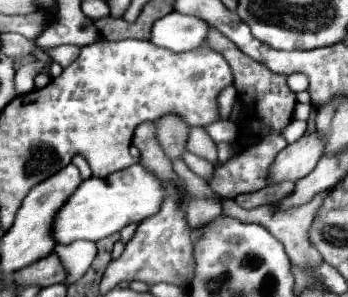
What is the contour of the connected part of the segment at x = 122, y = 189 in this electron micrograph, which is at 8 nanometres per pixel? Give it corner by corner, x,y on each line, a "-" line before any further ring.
140,163
116,171
106,179
90,177
80,183
76,193
72,193
70,199
58,209
58,215
54,215
52,239
58,245
68,245
78,239
100,241
112,233
118,233
128,223
140,223
142,219
154,215
162,205
164,195
162,181
146,171

